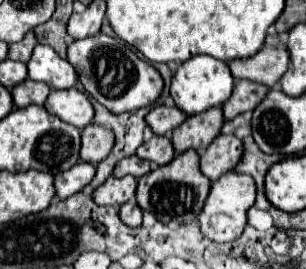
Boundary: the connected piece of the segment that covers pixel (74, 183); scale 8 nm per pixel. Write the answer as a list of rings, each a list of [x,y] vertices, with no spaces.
[[[78,162],[76,166],[72,166],[72,170],[64,172],[64,174],[56,174],[54,176],[54,188],[56,188],[56,196],[60,200],[80,192],[96,174],[96,168],[88,162]]]

